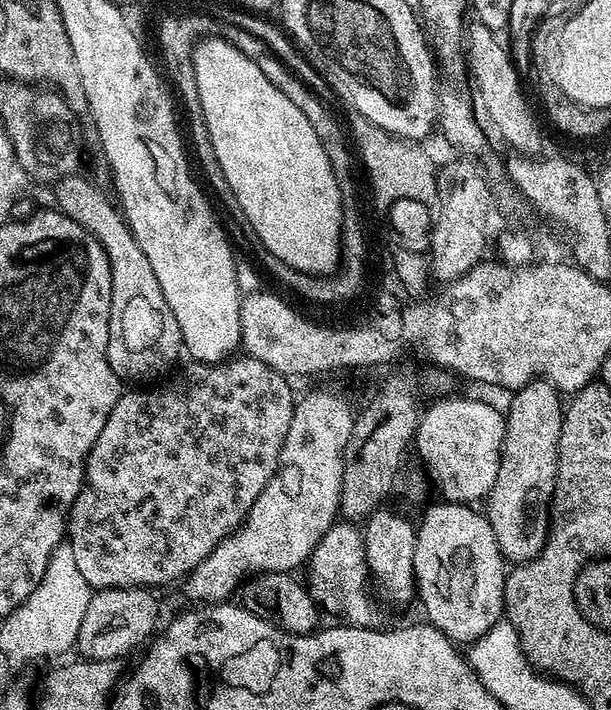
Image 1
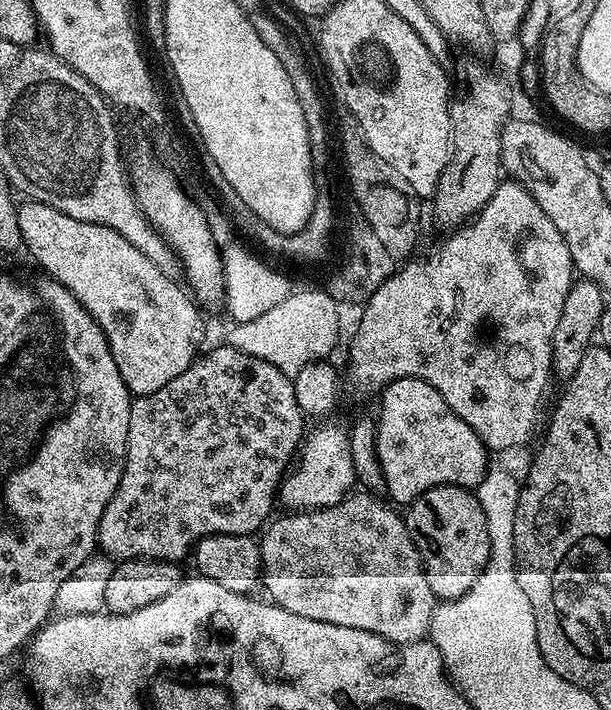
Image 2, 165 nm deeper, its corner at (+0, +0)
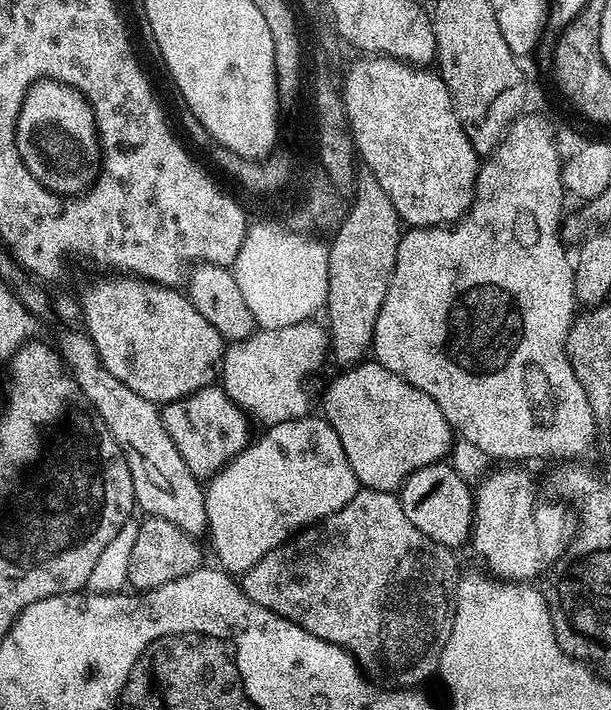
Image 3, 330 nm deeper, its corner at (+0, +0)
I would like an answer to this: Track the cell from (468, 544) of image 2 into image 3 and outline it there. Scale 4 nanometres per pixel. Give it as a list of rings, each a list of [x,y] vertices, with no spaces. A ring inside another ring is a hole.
[[[441,462],[414,470],[414,474],[404,479],[398,495],[402,510],[406,510],[406,518],[410,518],[410,522],[414,522],[414,526],[418,526],[426,538],[453,550],[459,549],[459,544],[469,543],[474,515],[474,492],[469,481],[463,480],[452,469],[451,463]]]

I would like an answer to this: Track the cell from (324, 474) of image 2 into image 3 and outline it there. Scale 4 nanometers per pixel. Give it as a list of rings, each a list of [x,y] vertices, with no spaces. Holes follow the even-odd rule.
[[[309,414],[264,431],[204,488],[207,533],[216,551],[215,563],[229,574],[249,572],[270,550],[342,510],[358,491],[350,458],[327,420]]]

